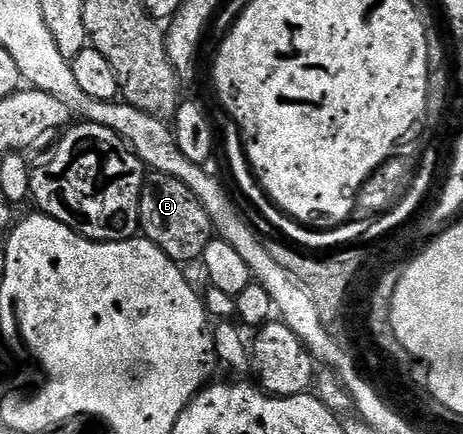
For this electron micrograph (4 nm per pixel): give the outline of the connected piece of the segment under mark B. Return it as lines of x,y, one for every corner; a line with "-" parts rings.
152,174
147,177
140,199
140,232
143,239
157,244
171,260
187,266
191,260
199,261
206,246
214,239
214,229
206,206
194,198
190,186
178,182
178,178

